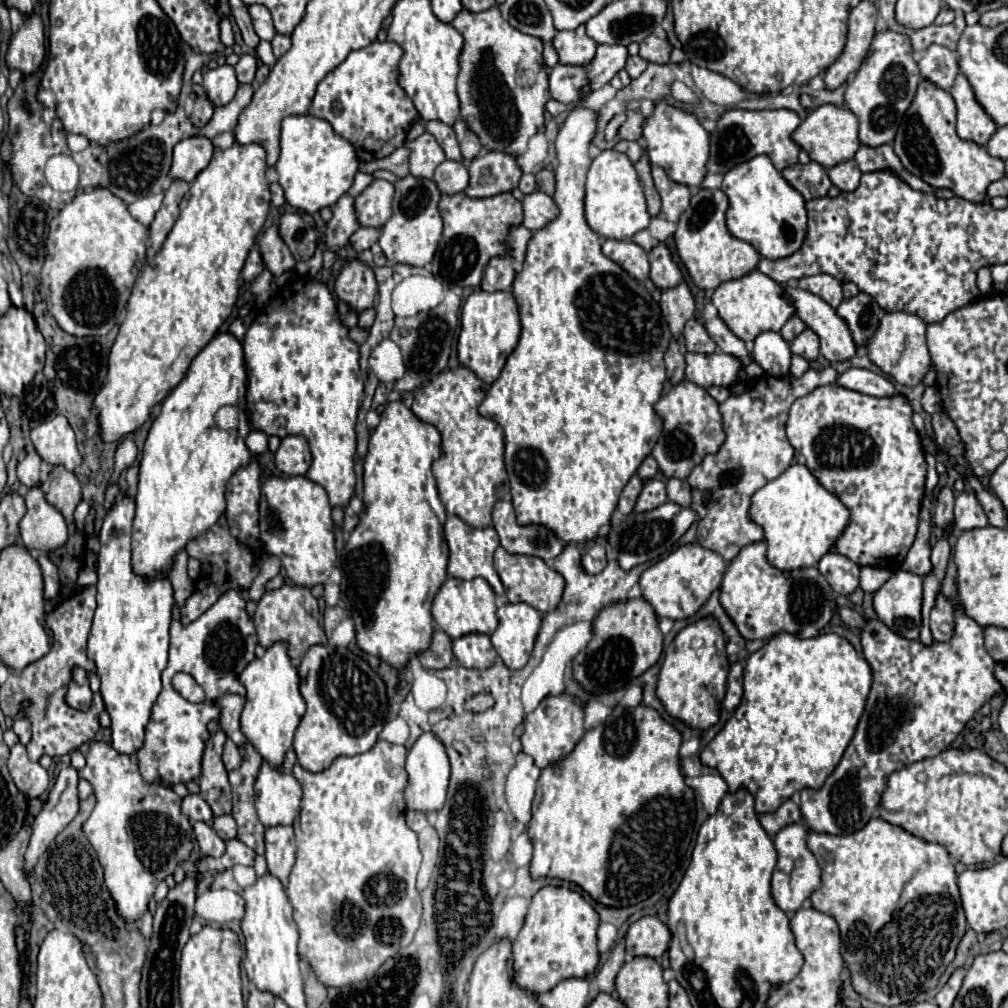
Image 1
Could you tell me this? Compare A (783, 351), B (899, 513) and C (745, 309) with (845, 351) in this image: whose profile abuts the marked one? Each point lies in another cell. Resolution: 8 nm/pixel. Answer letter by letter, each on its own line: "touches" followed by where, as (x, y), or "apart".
A: apart
B: apart
C: touches (791, 297)

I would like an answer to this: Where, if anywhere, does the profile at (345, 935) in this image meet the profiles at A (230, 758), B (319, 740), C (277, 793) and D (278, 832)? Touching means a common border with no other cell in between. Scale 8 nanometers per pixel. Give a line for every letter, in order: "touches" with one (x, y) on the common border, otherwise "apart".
A: apart
B: touches (335, 759)
C: touches (301, 790)
D: touches (294, 856)

